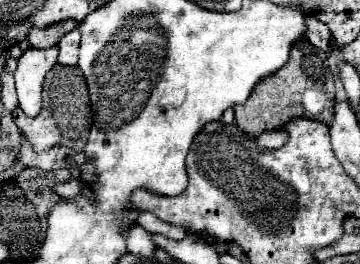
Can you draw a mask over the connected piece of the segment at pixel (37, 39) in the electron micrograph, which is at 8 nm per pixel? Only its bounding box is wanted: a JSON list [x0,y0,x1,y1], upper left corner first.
[28,21,76,49]

